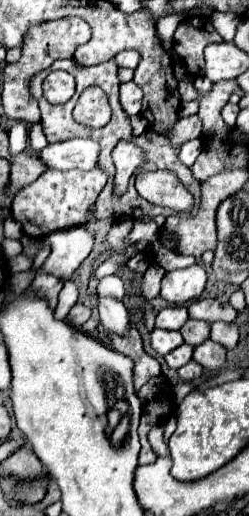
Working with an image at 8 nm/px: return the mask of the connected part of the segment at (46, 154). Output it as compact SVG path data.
M68 139L50 143L40 151L40 161L46 169L94 169L98 159L98 145L90 139Z

